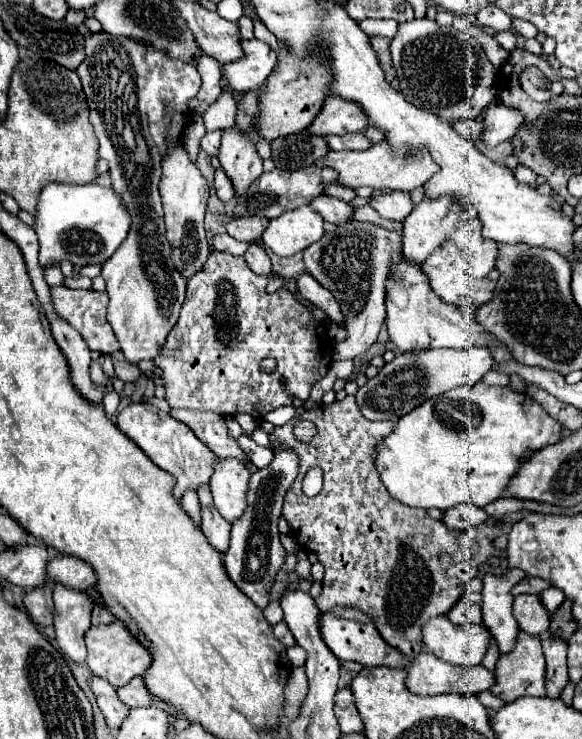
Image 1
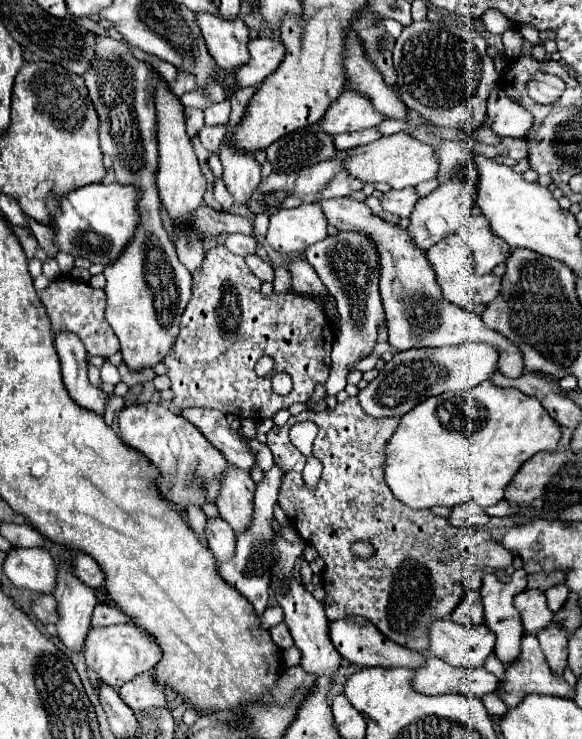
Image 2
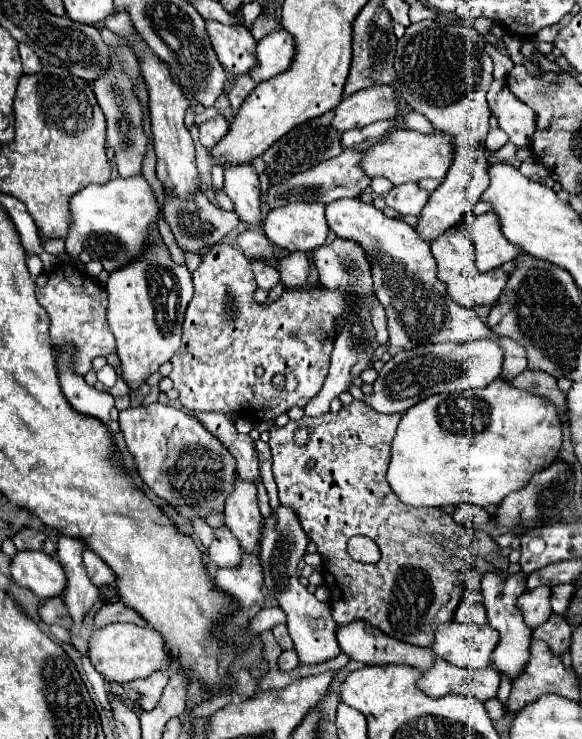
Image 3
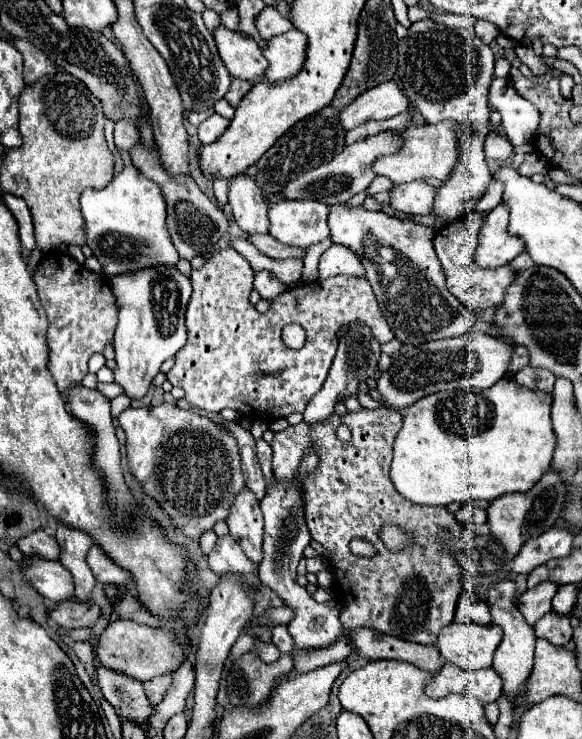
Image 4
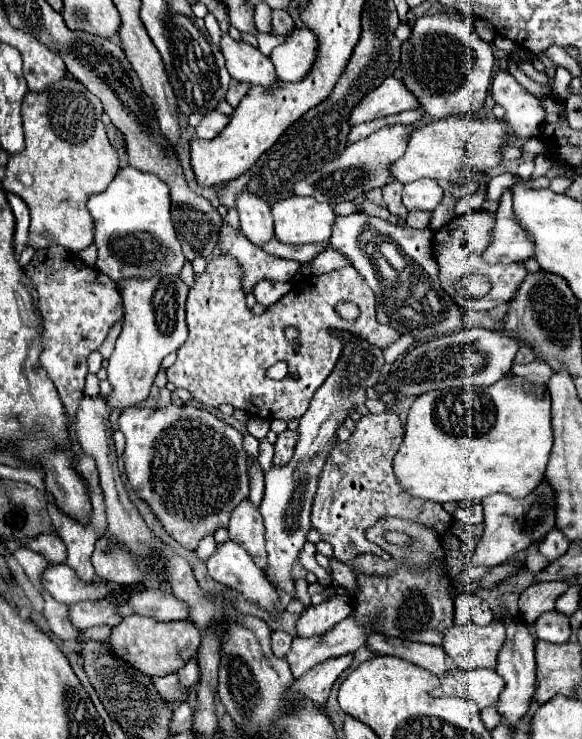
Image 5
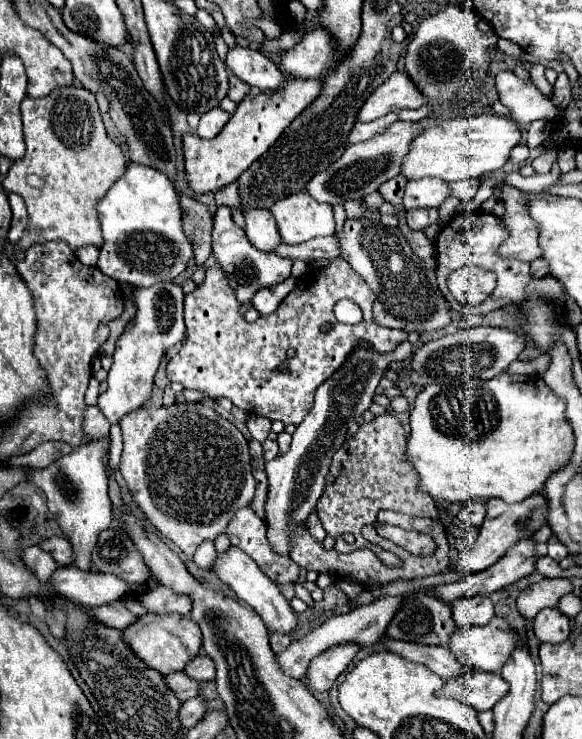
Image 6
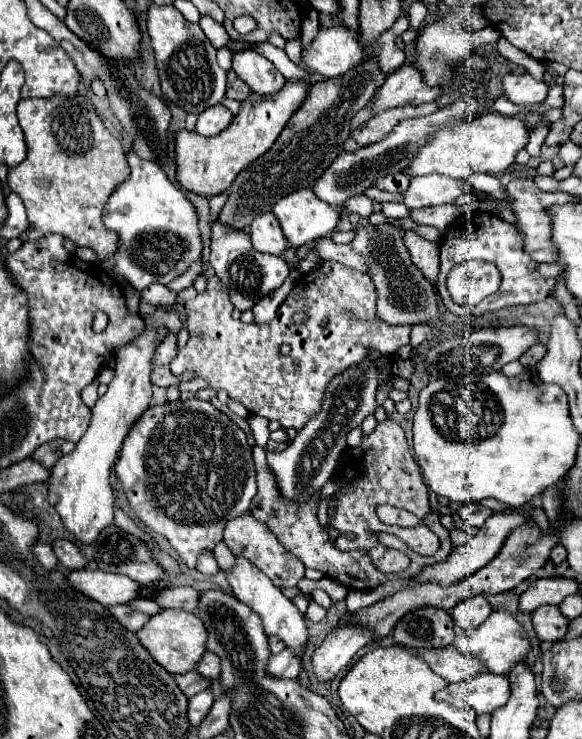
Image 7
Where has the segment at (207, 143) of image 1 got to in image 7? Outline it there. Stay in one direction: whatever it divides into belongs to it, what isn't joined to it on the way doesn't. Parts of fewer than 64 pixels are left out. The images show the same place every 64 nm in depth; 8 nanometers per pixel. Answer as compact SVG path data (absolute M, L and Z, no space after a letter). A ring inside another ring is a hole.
M216 104L208 110L204 110L202 114L198 114L196 132L202 134L202 136L216 136L216 134L220 134L222 130L228 128L232 118L234 118L234 114L226 106Z

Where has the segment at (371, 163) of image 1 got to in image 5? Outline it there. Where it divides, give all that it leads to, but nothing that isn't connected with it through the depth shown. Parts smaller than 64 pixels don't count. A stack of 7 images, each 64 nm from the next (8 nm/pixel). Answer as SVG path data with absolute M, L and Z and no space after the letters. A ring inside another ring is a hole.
M450 116L424 124L414 130L408 140L406 154L392 164L392 178L400 182L414 182L420 178L450 180L480 176L502 162L502 148L508 144L510 130L504 120L494 116Z

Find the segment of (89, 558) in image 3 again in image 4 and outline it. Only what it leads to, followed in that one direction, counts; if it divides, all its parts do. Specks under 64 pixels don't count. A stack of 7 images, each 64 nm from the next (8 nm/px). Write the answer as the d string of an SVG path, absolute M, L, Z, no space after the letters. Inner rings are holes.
M94 544L88 552L88 566L92 568L94 576L98 582L102 584L116 584L116 586L122 586L122 584L128 584L132 580L130 572L126 572L124 568L120 568L102 548L100 544Z

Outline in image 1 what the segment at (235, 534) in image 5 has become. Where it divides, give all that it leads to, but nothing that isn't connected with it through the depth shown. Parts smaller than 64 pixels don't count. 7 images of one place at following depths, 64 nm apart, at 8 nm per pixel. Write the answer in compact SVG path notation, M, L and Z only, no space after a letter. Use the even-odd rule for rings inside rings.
M220 460L214 468L210 488L216 510L230 522L236 522L246 510L250 472L238 460Z

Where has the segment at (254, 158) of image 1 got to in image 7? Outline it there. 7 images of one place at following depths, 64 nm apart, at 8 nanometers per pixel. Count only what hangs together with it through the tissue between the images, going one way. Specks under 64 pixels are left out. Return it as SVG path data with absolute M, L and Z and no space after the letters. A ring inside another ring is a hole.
M272 212L256 216L256 220L250 226L250 236L254 248L264 254L282 256L282 252L286 252L288 248L288 240Z

